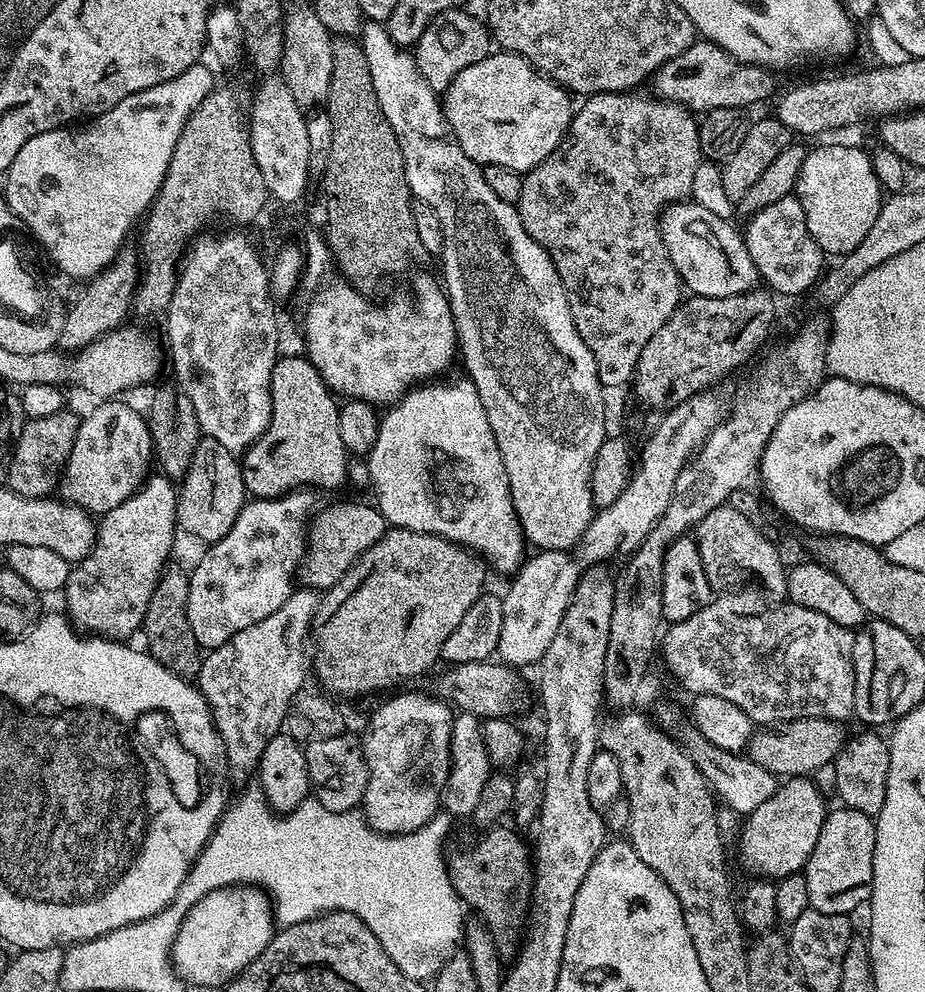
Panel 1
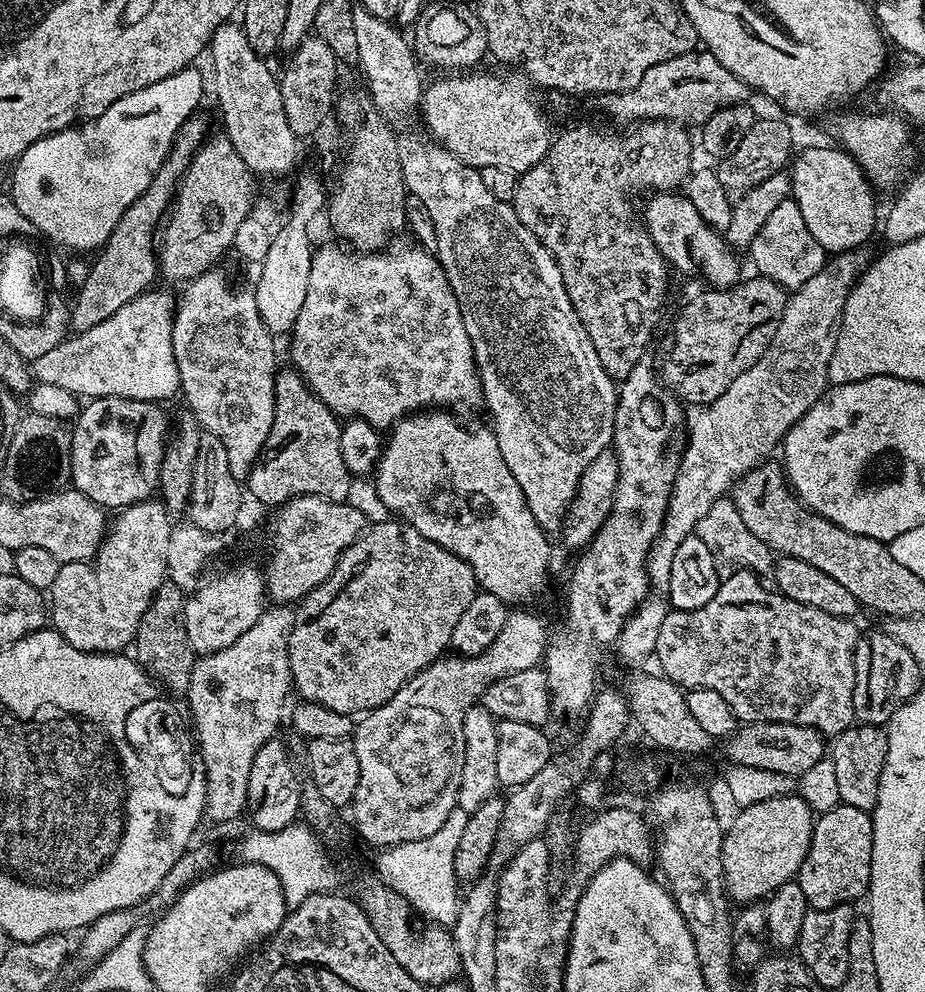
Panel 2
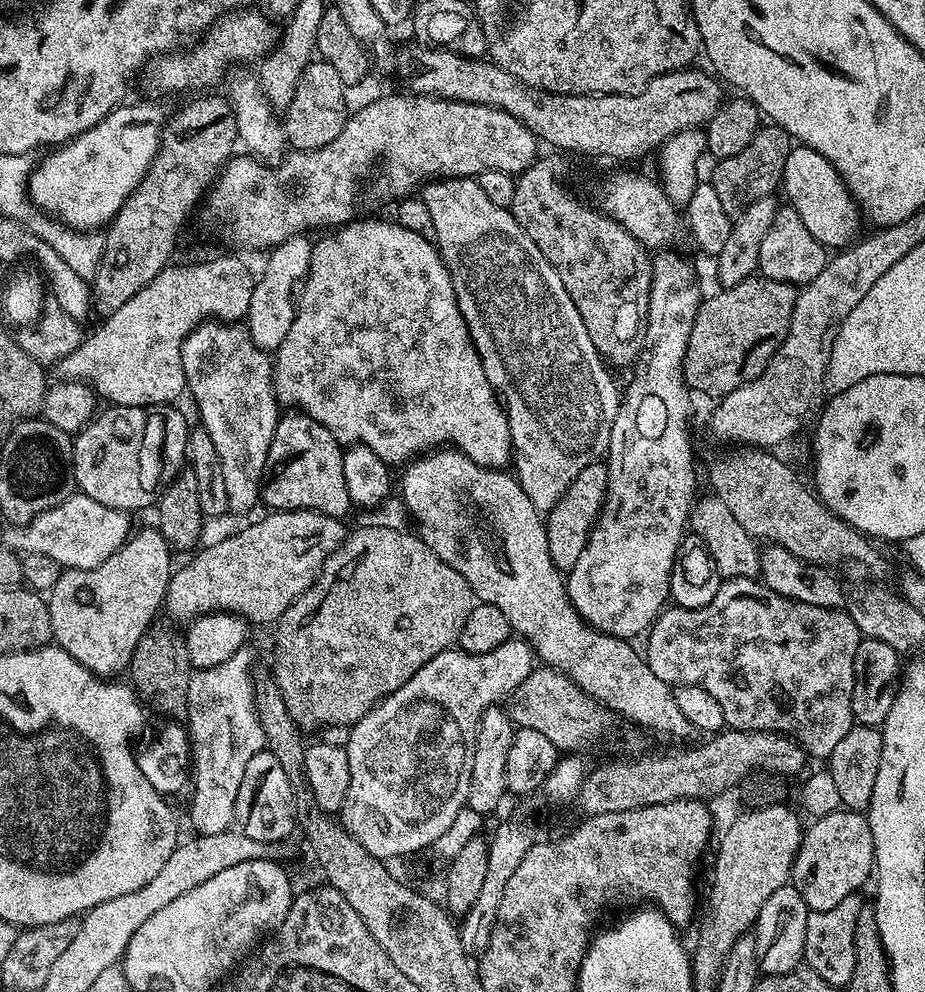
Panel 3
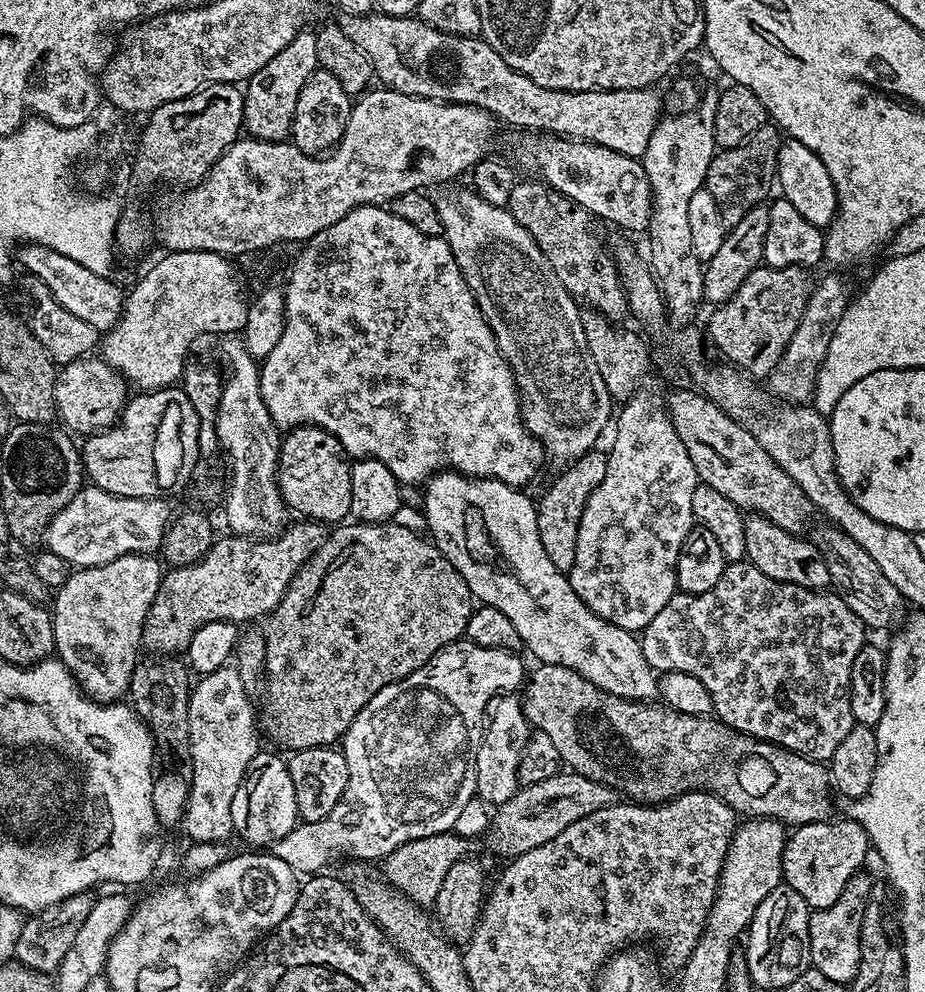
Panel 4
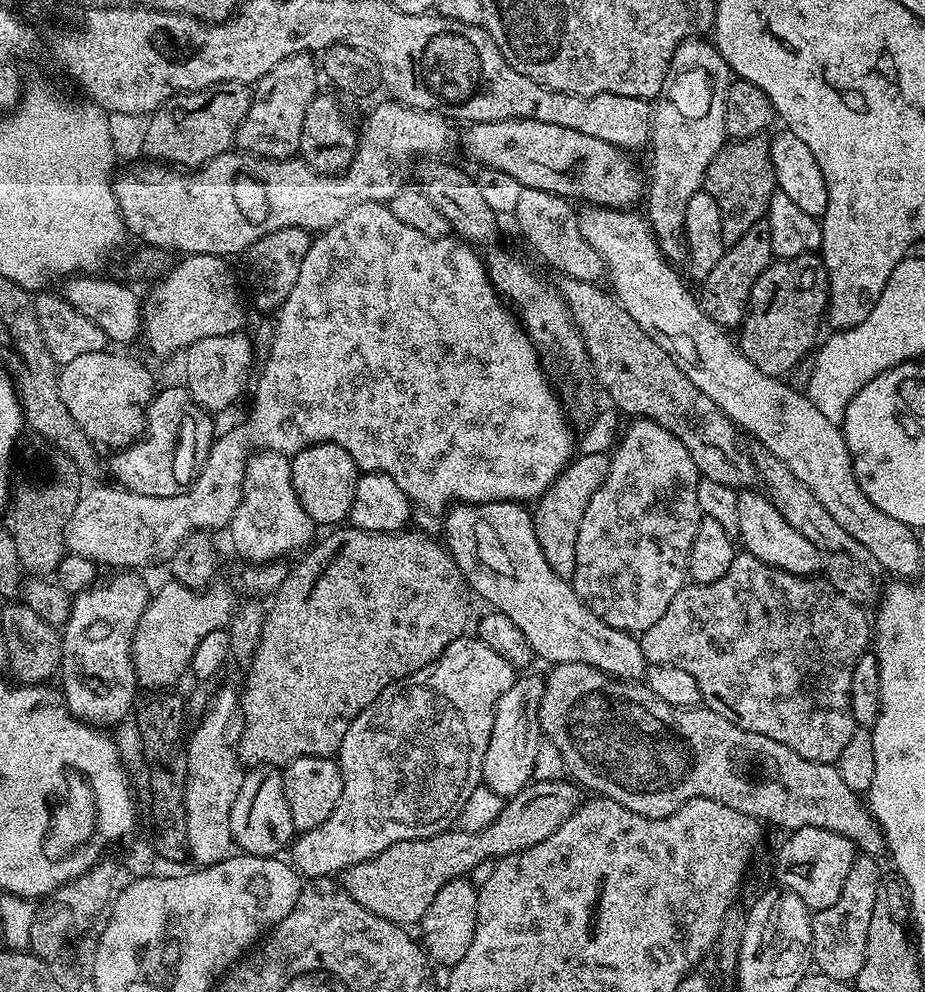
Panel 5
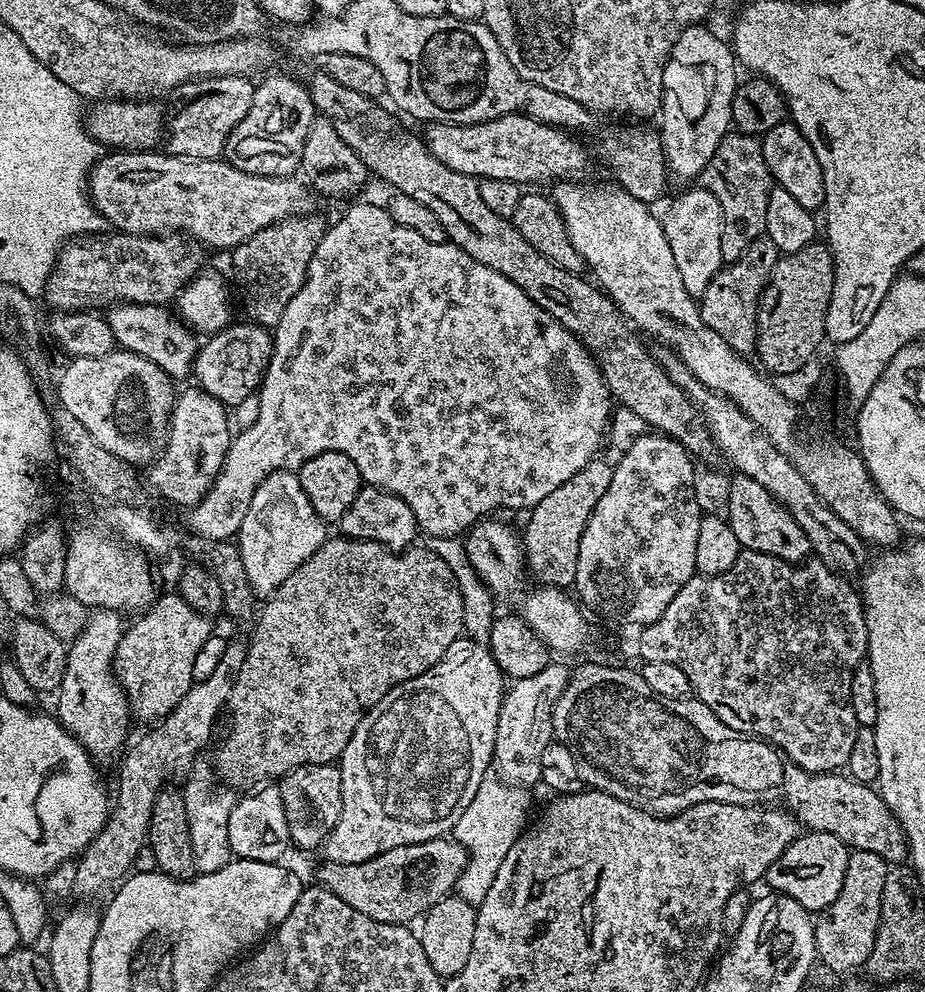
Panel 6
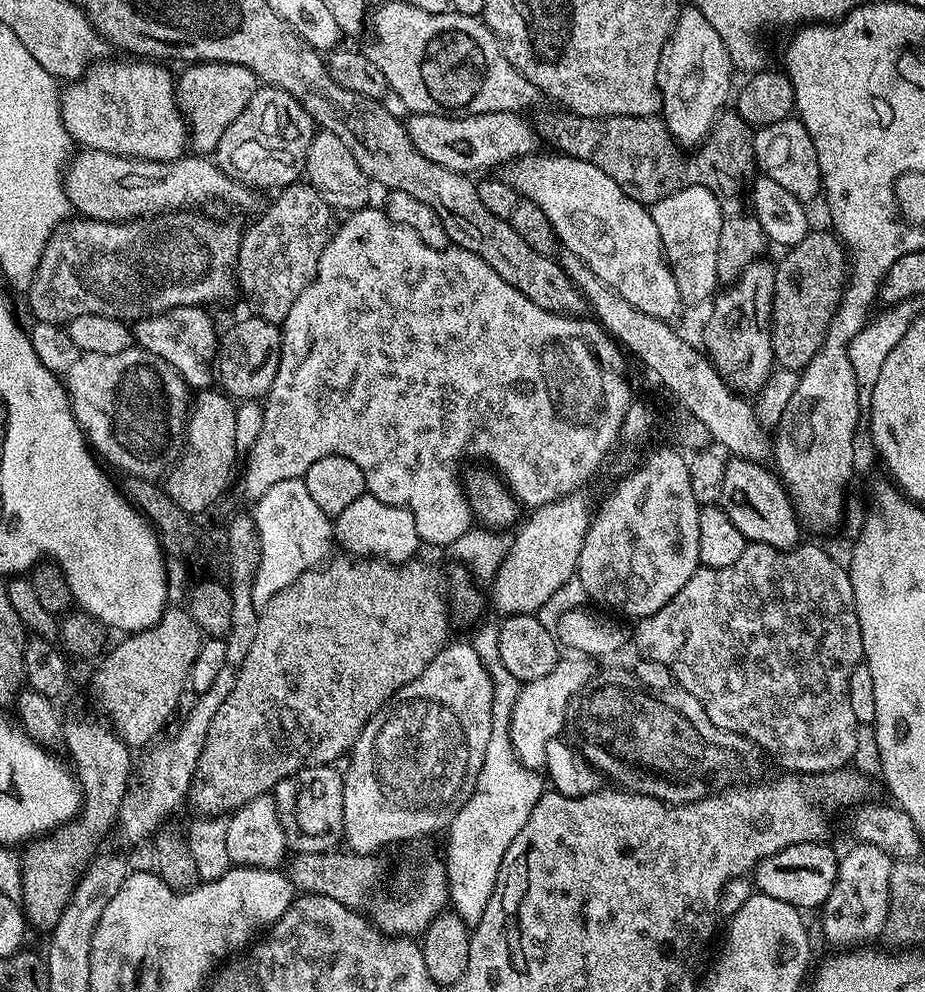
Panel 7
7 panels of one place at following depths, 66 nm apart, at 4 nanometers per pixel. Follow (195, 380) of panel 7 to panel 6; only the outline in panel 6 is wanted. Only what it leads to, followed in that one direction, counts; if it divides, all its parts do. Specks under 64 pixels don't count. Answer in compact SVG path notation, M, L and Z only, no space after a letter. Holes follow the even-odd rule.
M118 302L111 305L106 312L106 319L114 334L117 345L125 351L138 354L154 362L173 381L180 382L193 375L198 338L171 307L159 304L140 304Z

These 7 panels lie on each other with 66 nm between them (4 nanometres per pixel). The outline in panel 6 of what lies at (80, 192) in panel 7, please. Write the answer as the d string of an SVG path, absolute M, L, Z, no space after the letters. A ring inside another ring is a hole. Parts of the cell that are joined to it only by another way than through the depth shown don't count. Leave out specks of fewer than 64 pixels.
M112 150L101 155L88 173L88 195L93 206L117 232L128 232L132 236L183 233L197 245L231 250L266 226L285 220L288 216L303 216L313 211L313 193L309 185L297 180L292 176L250 174L246 170L235 168L223 158L188 160L184 156L170 156L164 150Z

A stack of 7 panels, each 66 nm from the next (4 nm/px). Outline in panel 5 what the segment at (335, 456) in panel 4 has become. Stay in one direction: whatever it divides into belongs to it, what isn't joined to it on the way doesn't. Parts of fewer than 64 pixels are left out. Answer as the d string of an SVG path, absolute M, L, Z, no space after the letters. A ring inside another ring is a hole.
M310 444L291 457L290 463L292 485L298 494L298 502L302 502L302 510L306 510L313 525L343 525L354 502L354 486L358 479L354 458L350 458L350 454L346 454L346 450L337 444Z

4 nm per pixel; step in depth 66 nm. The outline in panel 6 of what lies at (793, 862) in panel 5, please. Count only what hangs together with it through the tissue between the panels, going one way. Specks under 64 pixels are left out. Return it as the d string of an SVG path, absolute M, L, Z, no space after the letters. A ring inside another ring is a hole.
M805 831L769 866L766 884L769 884L768 888L773 893L796 899L807 912L818 914L830 906L834 898L838 898L838 890L842 890L842 878L846 878L849 855L848 845L834 838L834 834Z

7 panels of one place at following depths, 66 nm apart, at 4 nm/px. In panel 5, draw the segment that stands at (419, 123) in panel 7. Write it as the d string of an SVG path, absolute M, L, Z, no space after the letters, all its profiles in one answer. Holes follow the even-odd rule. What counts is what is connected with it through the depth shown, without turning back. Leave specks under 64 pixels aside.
M499 120L468 124L464 132L464 152L480 168L502 170L518 178L524 188L546 190L559 196L567 196L573 202L585 200L585 205L598 208L622 208L636 206L642 200L642 176L635 166L627 160L625 153L602 138L590 138L590 134L578 134L567 126L553 126L550 122L537 120Z

